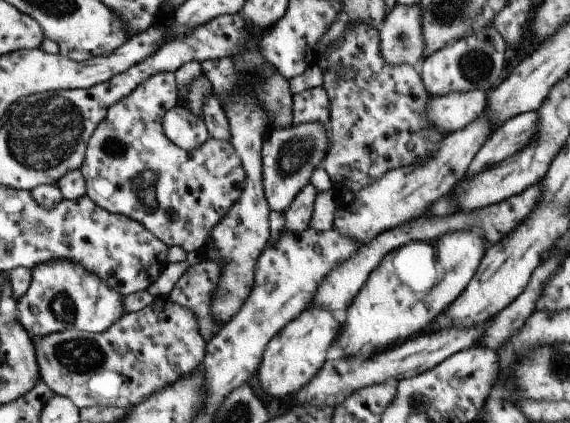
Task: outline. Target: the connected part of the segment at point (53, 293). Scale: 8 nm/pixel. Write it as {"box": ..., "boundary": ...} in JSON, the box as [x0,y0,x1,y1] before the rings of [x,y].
{"box":[16,260,122,343],"boundary":[[[50,260],[31,270],[28,289],[19,297],[16,315],[32,343],[36,338],[74,327],[90,332],[103,332],[122,317],[122,298],[96,274],[70,260]]]}

